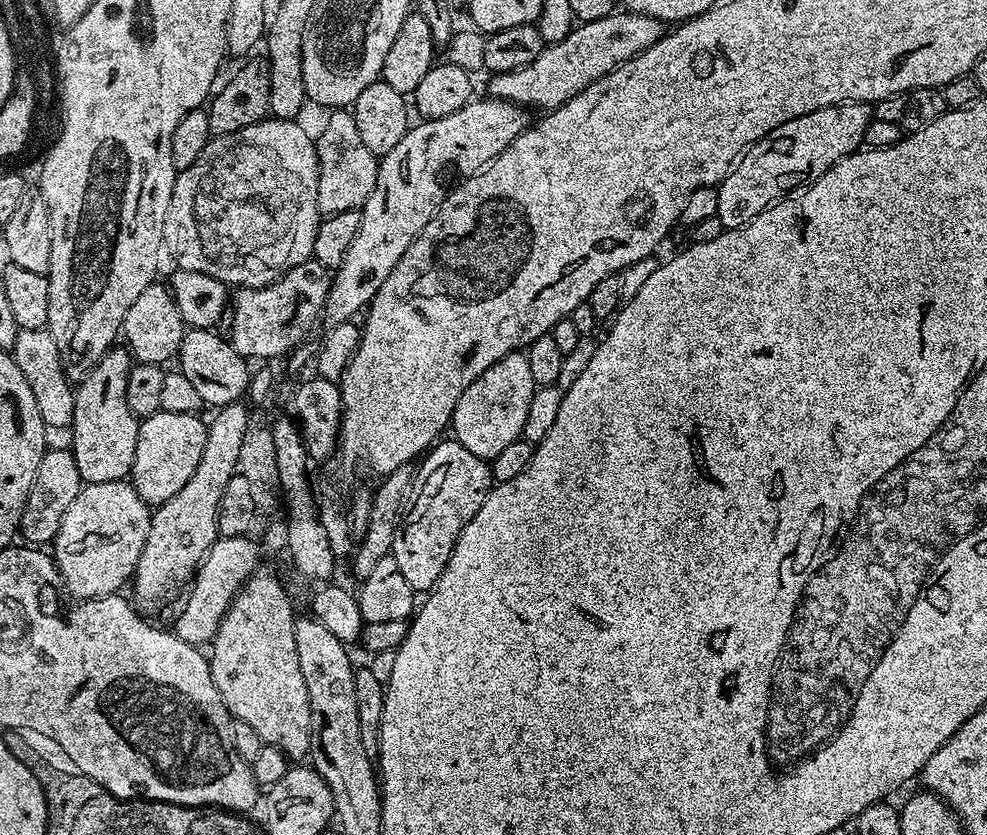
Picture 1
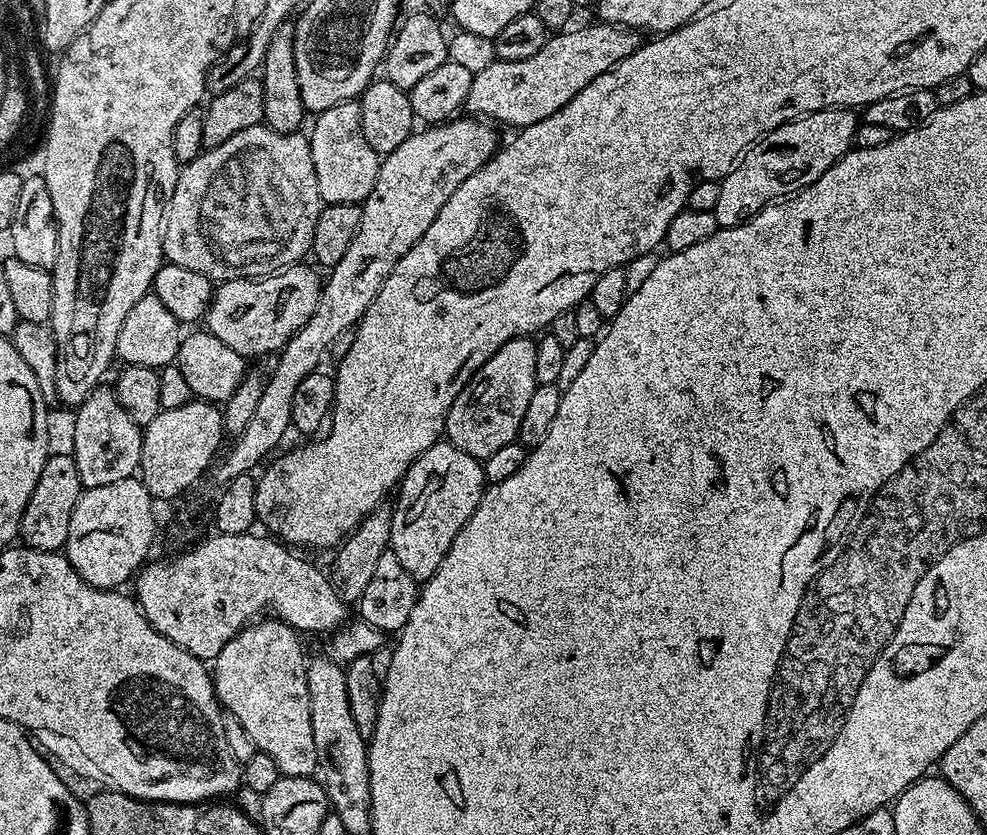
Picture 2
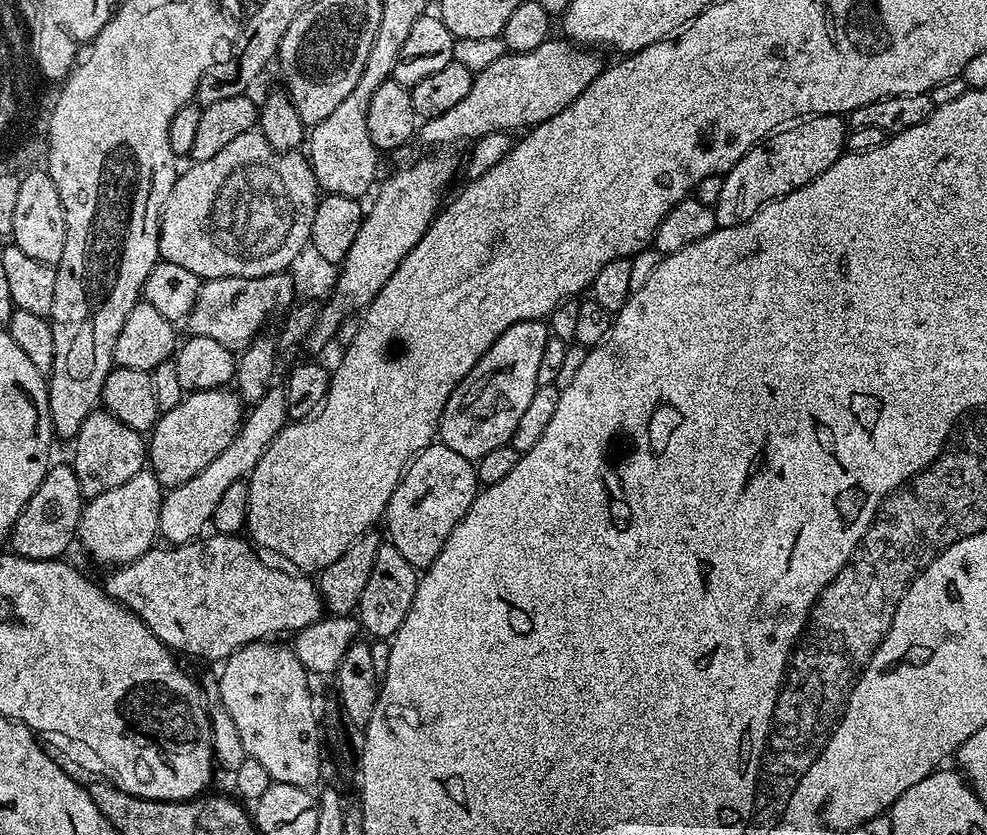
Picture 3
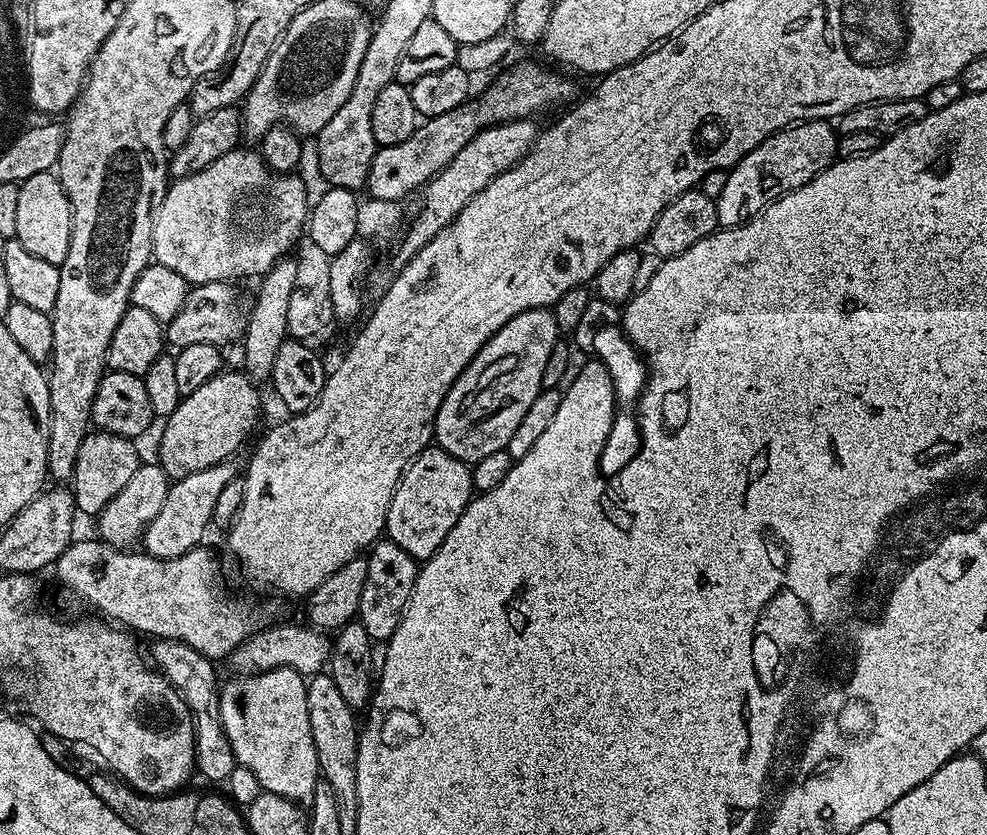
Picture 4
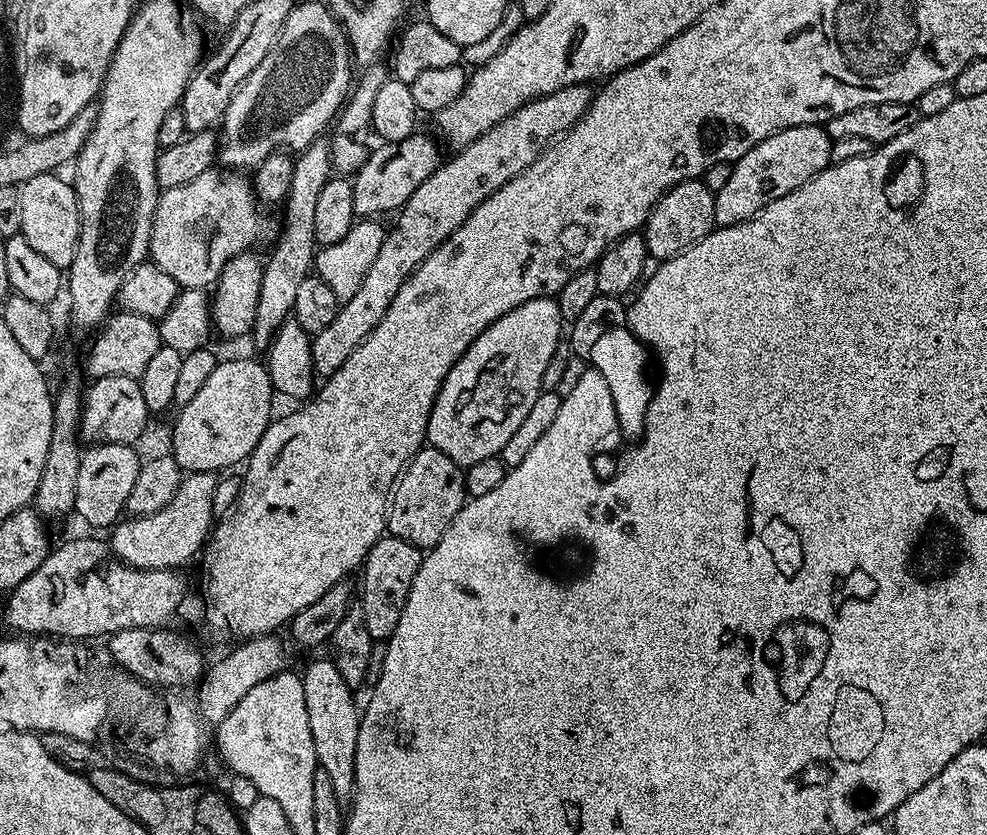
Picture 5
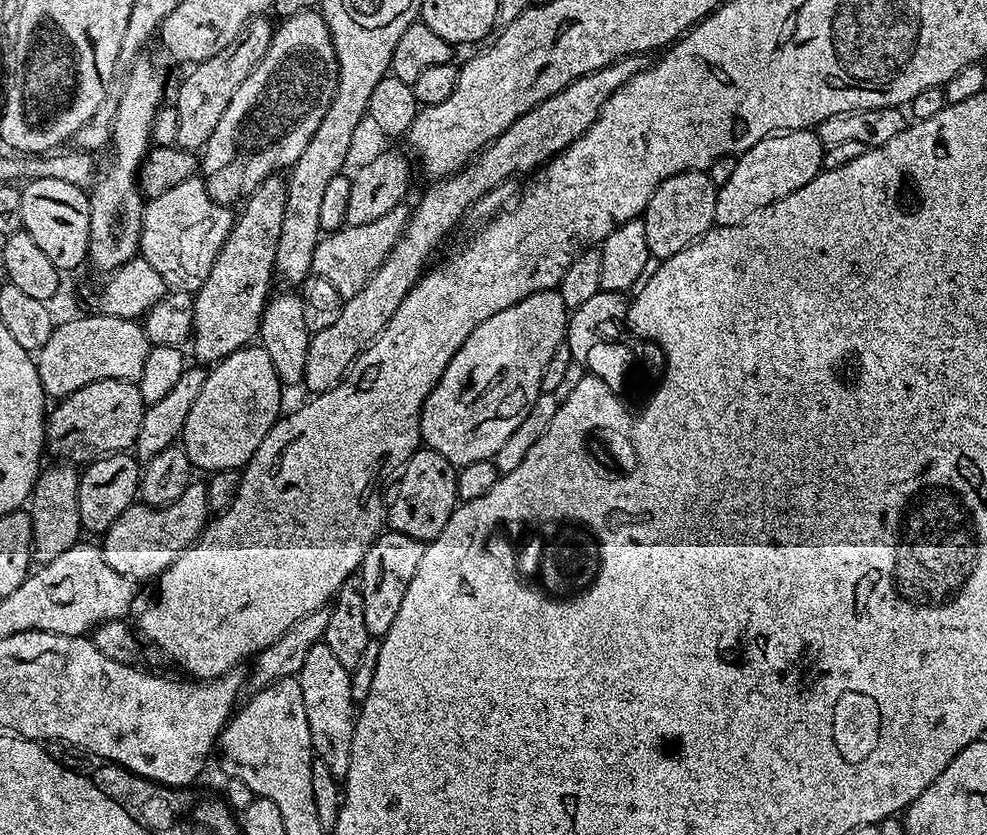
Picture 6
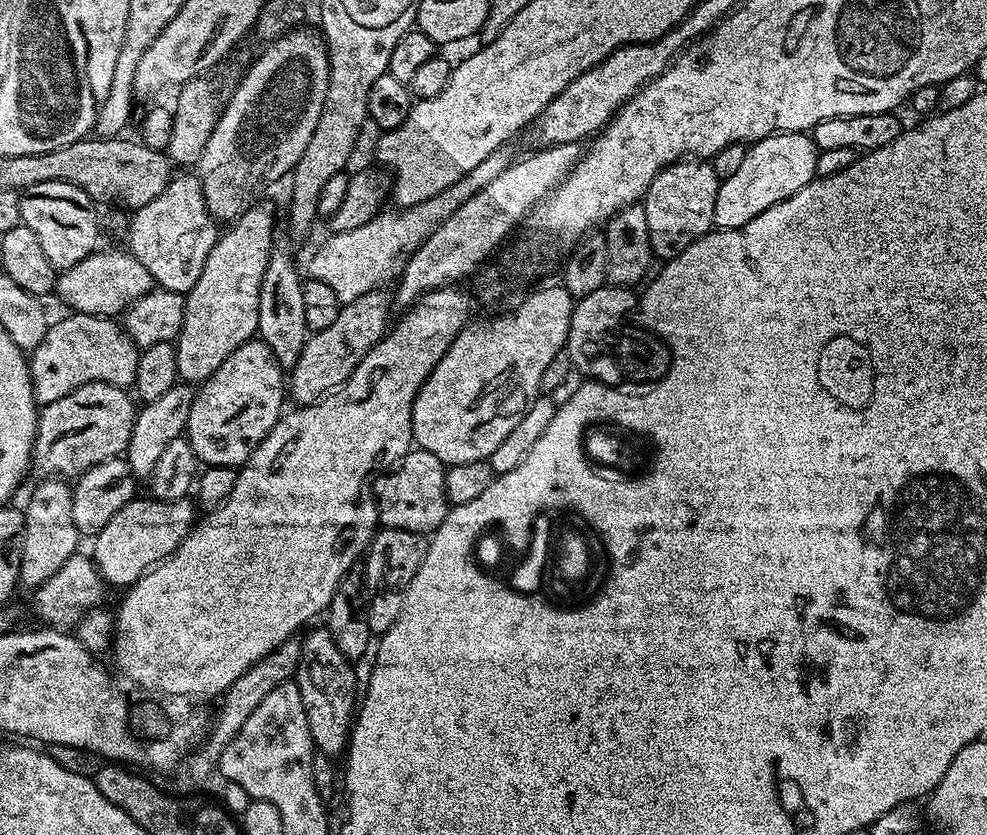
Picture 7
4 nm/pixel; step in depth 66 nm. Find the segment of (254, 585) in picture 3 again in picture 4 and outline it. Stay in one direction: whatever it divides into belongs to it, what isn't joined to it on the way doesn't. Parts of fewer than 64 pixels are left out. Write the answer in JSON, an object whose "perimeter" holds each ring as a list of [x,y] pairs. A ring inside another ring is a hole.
{"perimeter":[[[99,538],[93,540],[73,539],[68,548],[56,560],[54,571],[60,584],[76,600],[93,608],[97,617],[115,622],[133,633],[145,632],[148,638],[176,639],[192,646],[210,661],[231,657],[239,644],[262,627],[260,612],[244,600],[235,600],[224,585],[220,573],[220,560],[205,546],[192,548],[178,558],[158,558],[143,550],[121,550],[106,544]]]}

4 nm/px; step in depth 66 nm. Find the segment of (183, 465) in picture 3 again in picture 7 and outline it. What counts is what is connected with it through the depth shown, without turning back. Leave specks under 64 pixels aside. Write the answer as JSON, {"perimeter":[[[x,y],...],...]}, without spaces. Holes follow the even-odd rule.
{"perimeter":[[[259,338],[238,346],[238,350],[234,350],[234,354],[230,354],[230,358],[226,358],[226,362],[218,366],[218,370],[214,370],[210,379],[199,385],[198,391],[192,397],[186,435],[197,461],[204,466],[239,469],[280,421],[286,408],[284,396],[286,400],[286,372],[274,358],[270,346],[266,346]]]}

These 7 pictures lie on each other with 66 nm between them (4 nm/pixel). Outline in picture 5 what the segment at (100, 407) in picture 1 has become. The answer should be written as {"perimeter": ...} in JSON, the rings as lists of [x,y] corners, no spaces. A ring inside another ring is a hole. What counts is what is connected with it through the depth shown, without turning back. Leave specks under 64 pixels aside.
{"perimeter":[[[92,444],[83,449],[74,512],[90,527],[111,529],[125,515],[130,490],[134,490],[134,482],[138,482],[142,463],[142,456],[136,450],[130,444]]]}

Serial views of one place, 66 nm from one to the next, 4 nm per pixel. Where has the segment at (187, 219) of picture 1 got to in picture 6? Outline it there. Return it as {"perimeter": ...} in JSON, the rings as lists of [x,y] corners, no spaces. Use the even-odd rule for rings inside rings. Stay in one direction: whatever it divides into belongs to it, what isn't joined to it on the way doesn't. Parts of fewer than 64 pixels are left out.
{"perimeter":[[[203,179],[187,180],[174,186],[174,190],[166,190],[166,194],[153,196],[145,203],[139,255],[144,256],[146,262],[150,262],[154,270],[158,270],[158,274],[162,274],[169,289],[194,294],[202,286],[206,274],[210,274],[210,266],[214,266],[214,258],[218,258],[218,250],[222,250],[233,223],[233,209],[214,202],[204,189]]]}

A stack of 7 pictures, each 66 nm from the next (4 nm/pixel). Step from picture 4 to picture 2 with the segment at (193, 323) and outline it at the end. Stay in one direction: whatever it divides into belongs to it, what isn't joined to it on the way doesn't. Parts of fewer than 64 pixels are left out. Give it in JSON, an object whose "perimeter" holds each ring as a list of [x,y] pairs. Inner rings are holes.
{"perimeter":[[[297,262],[271,276],[219,283],[204,319],[207,331],[245,358],[279,353],[289,338],[309,321],[320,297],[321,277],[306,265]]]}

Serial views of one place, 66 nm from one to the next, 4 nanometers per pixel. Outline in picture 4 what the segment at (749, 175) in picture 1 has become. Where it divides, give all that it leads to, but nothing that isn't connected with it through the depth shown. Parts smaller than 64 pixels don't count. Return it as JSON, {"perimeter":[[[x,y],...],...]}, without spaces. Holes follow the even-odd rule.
{"perimeter":[[[805,120],[799,124],[781,128],[779,132],[767,136],[754,150],[750,150],[750,154],[746,154],[730,169],[722,194],[715,196],[719,227],[733,228],[735,224],[746,223],[785,192],[813,180],[822,170],[826,170],[833,164],[837,156],[838,132],[827,120]]]}

